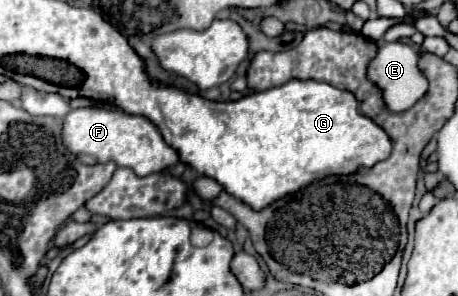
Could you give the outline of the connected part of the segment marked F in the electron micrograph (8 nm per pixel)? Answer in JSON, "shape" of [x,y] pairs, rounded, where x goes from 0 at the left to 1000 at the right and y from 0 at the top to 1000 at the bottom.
{"shape":[[[159,368],[133,422],[133,483],[142,483],[142,503],[155,510],[168,544],[186,557],[203,551],[234,551],[247,544],[255,564],[282,564],[303,598],[347,584],[365,564],[378,564],[391,530],[369,497],[347,436],[308,389],[282,389],[264,368]]]}

